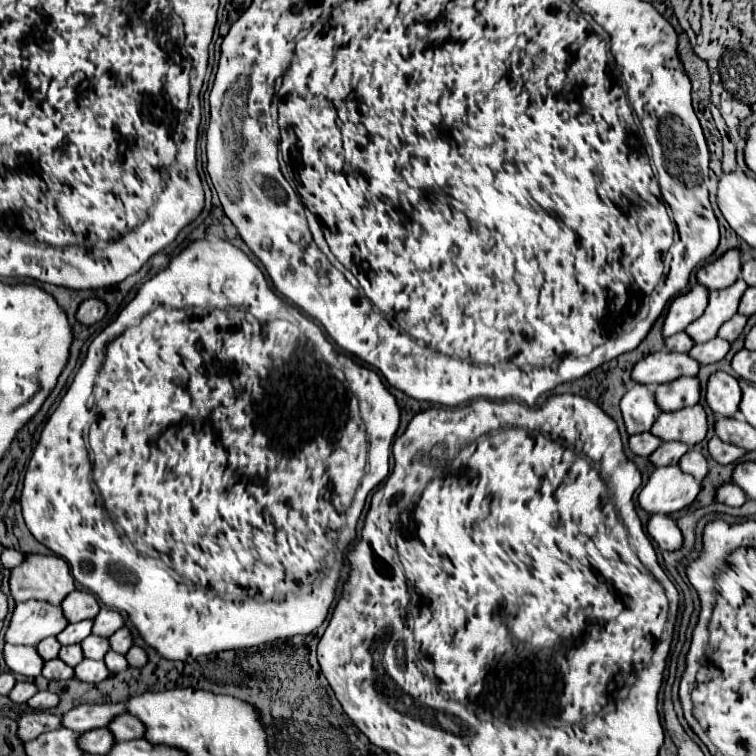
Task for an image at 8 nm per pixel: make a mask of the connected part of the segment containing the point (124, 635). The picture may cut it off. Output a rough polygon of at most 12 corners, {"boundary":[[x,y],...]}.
{"boundary":[[128,627],[118,629],[110,637],[110,647],[116,653],[128,653],[134,645]]}

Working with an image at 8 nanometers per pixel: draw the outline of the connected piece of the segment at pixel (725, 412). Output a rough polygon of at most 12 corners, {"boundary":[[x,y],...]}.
{"boundary":[[714,373],[706,401],[720,417],[734,417],[740,407],[738,379]]}

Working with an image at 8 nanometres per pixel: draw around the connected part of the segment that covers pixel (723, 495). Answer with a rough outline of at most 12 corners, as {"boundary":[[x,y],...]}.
{"boundary":[[726,483],[718,489],[716,501],[742,507],[746,493]]}

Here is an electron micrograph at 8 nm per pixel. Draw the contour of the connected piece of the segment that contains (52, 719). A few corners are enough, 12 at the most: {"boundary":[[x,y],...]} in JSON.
{"boundary":[[26,713],[18,721],[18,737],[30,741],[60,729],[60,715]]}

